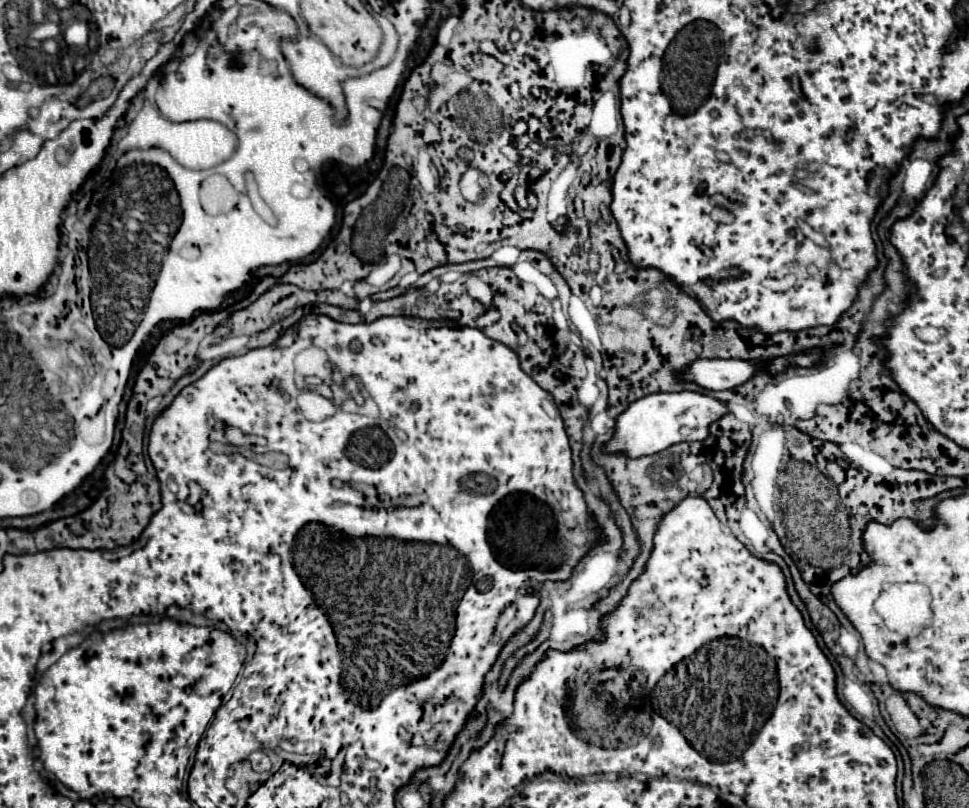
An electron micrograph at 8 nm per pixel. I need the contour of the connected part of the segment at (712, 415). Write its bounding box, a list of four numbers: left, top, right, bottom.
[604,391,728,457]

